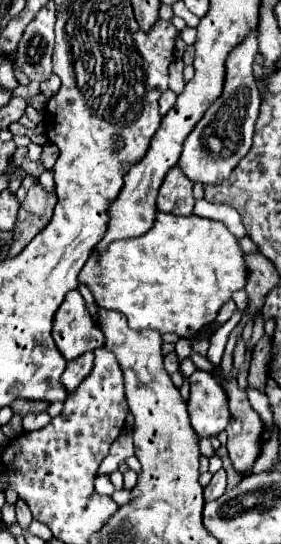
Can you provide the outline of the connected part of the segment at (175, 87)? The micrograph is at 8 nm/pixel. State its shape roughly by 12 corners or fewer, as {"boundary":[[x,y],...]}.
{"boundary":[[180,57],[170,65],[170,89],[180,95],[184,89]]}

